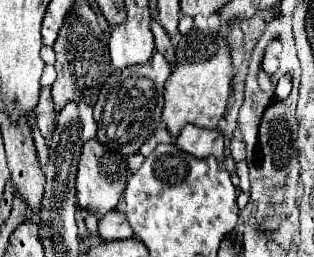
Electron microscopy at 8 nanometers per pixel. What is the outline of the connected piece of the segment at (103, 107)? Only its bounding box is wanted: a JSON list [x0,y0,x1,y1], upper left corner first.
[95,52,171,156]

